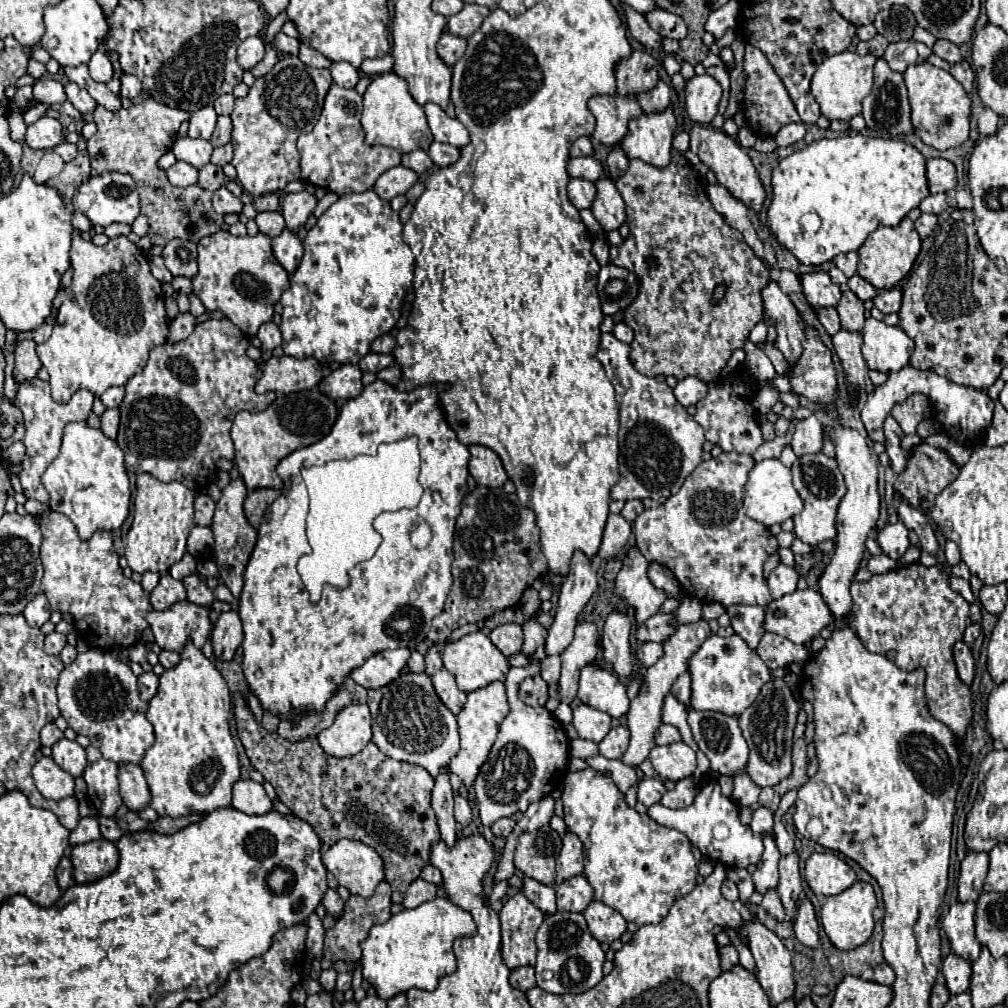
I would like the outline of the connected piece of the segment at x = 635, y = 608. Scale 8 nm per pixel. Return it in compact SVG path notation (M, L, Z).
M633 547L625 555L623 567L615 579L615 595L633 611L635 625L643 625L667 599L667 593L649 581L647 565L647 559L637 551L637 547Z

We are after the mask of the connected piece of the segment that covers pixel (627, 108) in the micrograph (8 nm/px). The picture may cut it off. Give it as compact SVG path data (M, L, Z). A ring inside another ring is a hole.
M619 93L595 95L589 99L587 105L589 105L589 111L597 119L597 125L591 137L609 147L619 143L625 137L627 121L633 115L641 115L641 107L633 93L629 93L627 97Z

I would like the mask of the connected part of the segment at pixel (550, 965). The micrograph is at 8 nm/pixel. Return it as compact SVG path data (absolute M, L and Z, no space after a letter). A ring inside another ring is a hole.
M553 913L547 915L537 931L537 985L549 993L585 993L595 987L603 979L603 961L605 953L599 941L589 933L583 913ZM543 969L551 969L555 977L551 981L543 981Z

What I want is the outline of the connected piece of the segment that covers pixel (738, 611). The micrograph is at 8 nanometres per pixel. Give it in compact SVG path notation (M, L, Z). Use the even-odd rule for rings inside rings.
M737 605L727 609L731 617L731 627L735 633L749 645L749 649L757 649L765 629L765 609L763 607L749 607L749 605Z

